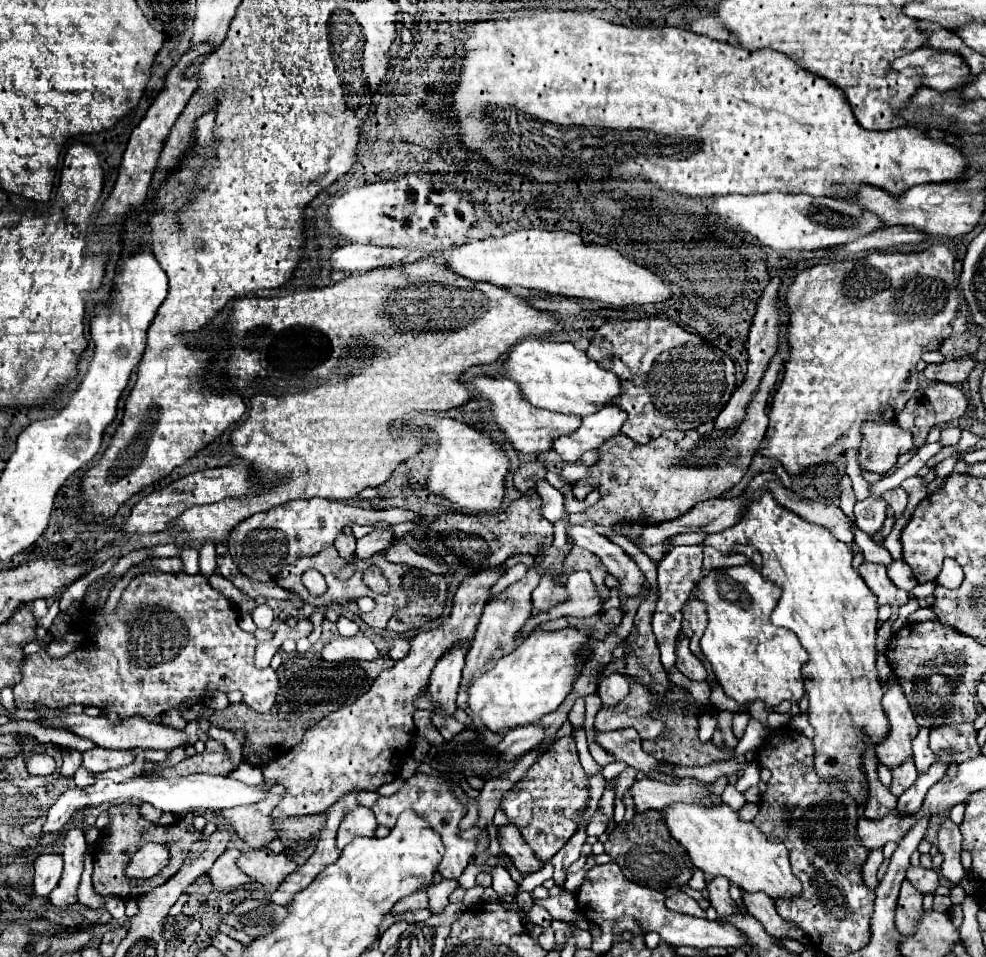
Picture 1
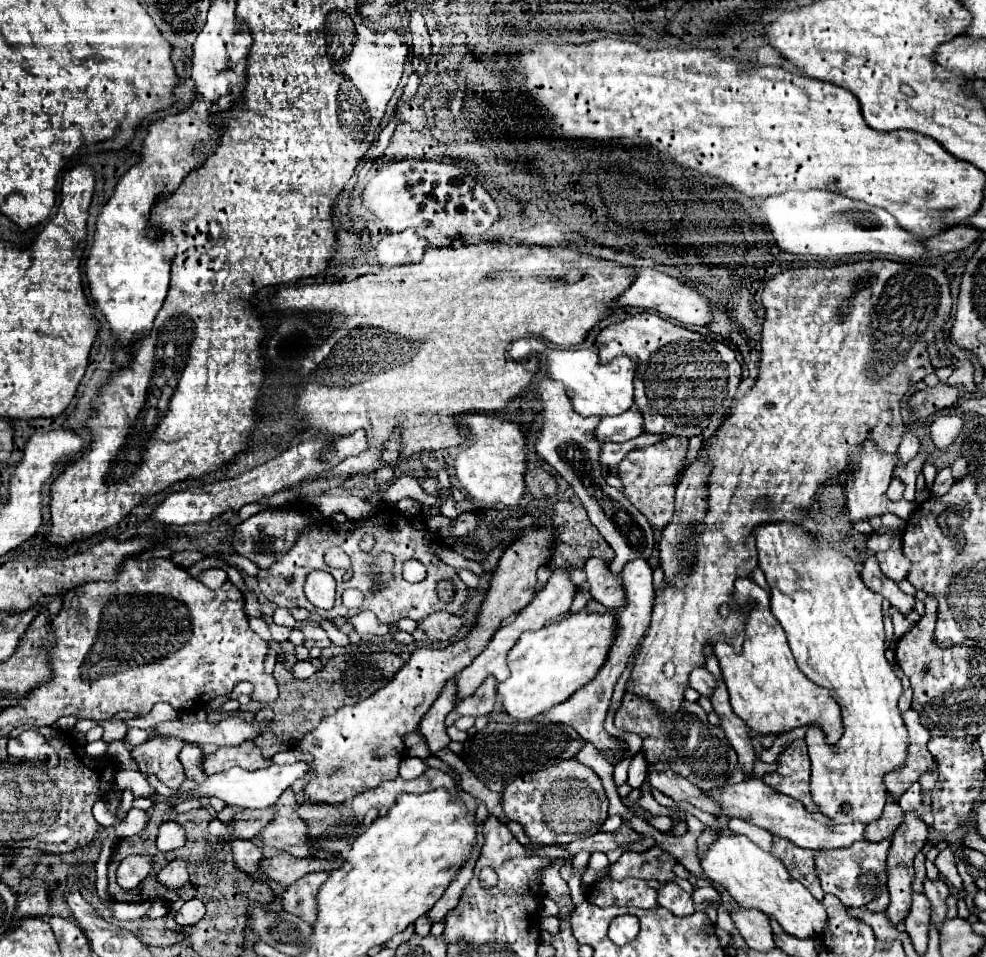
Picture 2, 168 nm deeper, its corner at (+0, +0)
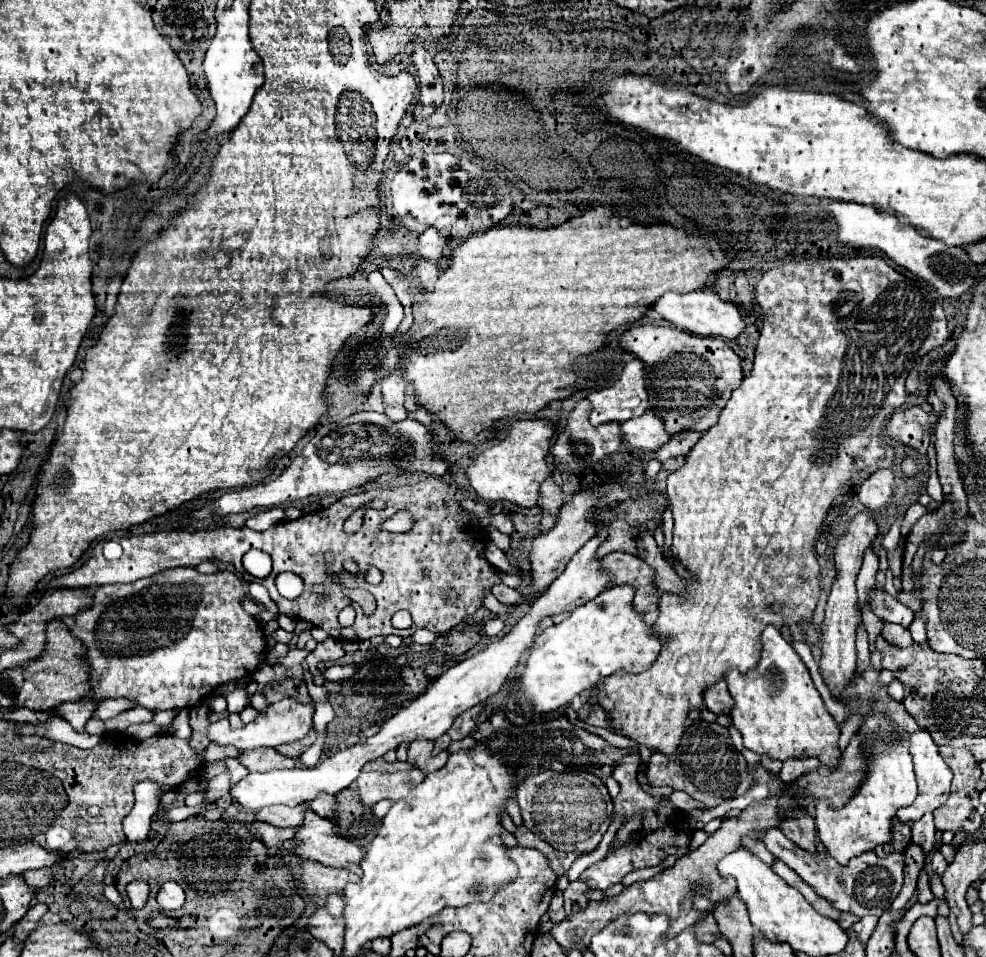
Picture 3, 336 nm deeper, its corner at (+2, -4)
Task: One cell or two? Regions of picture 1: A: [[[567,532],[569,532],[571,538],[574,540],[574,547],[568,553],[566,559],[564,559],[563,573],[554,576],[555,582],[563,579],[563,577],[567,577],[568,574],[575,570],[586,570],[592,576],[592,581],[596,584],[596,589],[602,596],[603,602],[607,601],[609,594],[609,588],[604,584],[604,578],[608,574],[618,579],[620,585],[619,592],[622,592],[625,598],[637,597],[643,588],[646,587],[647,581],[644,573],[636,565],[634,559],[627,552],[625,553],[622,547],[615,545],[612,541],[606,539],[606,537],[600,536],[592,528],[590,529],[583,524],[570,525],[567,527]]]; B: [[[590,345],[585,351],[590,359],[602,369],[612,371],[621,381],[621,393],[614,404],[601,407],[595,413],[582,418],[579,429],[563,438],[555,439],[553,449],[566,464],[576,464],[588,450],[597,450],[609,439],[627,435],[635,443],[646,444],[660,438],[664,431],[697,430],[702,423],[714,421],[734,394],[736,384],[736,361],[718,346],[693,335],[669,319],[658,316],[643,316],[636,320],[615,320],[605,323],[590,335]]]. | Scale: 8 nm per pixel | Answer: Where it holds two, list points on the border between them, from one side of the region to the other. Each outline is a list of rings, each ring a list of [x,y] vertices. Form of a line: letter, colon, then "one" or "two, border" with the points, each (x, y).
A: two, border (574, 544), (578, 544), (595, 554), (608, 573)
B: two, border (614, 404), (619, 406), (627, 415), (620, 430), (622, 433)

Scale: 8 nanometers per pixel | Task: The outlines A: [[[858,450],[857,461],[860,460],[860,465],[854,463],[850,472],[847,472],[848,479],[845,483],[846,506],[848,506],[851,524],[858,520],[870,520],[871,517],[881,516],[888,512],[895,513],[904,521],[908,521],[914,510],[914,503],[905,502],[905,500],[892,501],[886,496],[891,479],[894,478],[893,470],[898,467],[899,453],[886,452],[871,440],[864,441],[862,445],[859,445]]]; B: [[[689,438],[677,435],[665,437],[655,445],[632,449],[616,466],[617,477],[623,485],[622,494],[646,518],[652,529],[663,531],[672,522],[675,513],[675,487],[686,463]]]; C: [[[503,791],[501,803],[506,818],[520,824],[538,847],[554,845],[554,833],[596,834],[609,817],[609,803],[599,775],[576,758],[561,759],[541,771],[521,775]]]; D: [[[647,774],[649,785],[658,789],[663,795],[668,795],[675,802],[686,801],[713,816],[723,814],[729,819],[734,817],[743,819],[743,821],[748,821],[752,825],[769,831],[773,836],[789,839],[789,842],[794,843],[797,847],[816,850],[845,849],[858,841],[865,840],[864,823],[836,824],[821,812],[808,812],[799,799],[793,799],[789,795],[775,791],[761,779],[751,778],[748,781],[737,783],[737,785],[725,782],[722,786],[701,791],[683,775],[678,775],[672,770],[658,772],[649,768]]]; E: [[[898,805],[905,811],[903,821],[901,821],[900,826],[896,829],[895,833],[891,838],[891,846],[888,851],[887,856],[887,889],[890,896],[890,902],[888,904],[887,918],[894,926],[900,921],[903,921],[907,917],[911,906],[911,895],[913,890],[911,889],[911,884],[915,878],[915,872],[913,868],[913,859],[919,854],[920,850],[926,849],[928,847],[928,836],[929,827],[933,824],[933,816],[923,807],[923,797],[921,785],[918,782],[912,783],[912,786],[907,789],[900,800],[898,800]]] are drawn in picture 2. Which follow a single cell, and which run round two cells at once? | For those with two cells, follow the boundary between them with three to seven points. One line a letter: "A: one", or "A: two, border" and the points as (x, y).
A: one
B: one
C: one
D: two, border (702, 791), (719, 808), (721, 813)
E: two, border (905, 812), (912, 810), (928, 827)

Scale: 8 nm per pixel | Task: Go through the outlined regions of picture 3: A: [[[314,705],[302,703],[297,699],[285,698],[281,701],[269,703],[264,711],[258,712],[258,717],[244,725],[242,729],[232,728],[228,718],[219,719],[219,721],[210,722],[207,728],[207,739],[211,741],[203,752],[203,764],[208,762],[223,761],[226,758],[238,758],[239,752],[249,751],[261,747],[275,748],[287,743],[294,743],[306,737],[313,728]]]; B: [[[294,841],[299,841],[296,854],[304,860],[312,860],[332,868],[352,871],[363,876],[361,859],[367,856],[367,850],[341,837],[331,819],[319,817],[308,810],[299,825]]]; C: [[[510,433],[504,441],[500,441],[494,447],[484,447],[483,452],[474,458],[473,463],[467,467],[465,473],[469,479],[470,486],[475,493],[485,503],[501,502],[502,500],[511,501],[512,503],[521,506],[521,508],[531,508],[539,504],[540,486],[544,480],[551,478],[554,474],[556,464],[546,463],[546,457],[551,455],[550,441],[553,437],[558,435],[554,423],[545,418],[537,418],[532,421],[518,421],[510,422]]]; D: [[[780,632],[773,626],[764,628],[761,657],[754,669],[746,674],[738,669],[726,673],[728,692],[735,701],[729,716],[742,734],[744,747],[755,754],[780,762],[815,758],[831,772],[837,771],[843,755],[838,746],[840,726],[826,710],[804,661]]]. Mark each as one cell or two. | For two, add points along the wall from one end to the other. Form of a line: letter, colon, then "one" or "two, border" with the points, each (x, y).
A: two, border (211, 741), (223, 745), (232, 744), (239, 751)
B: one
C: one
D: one

